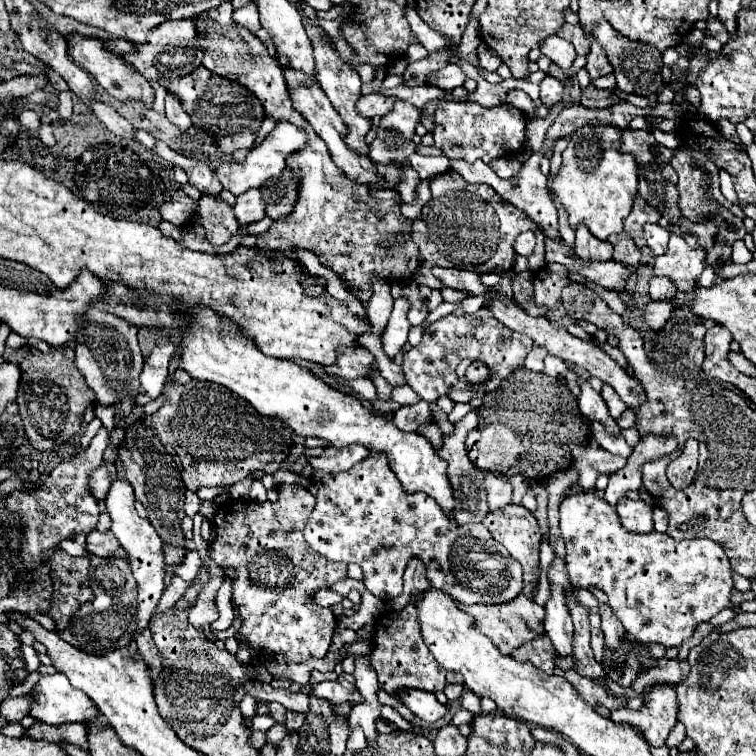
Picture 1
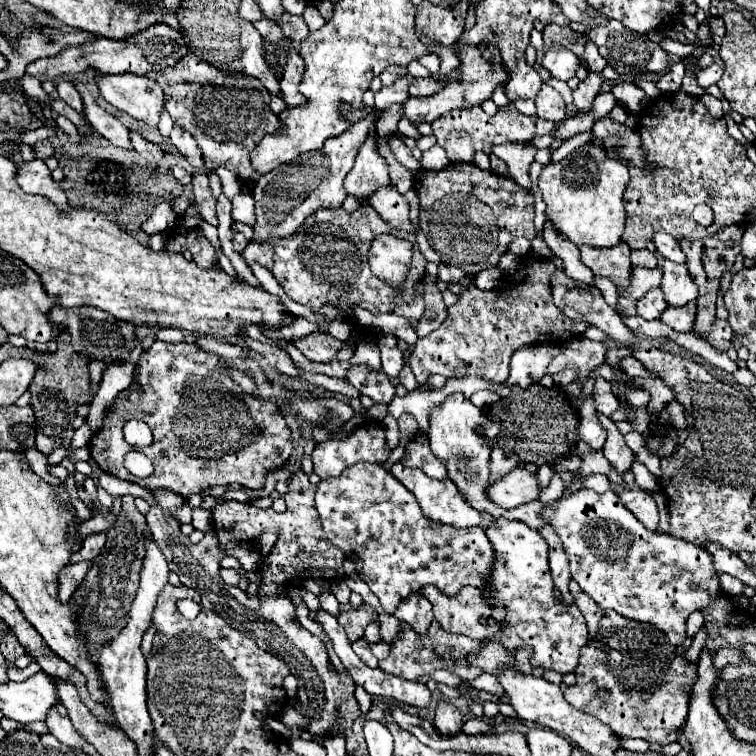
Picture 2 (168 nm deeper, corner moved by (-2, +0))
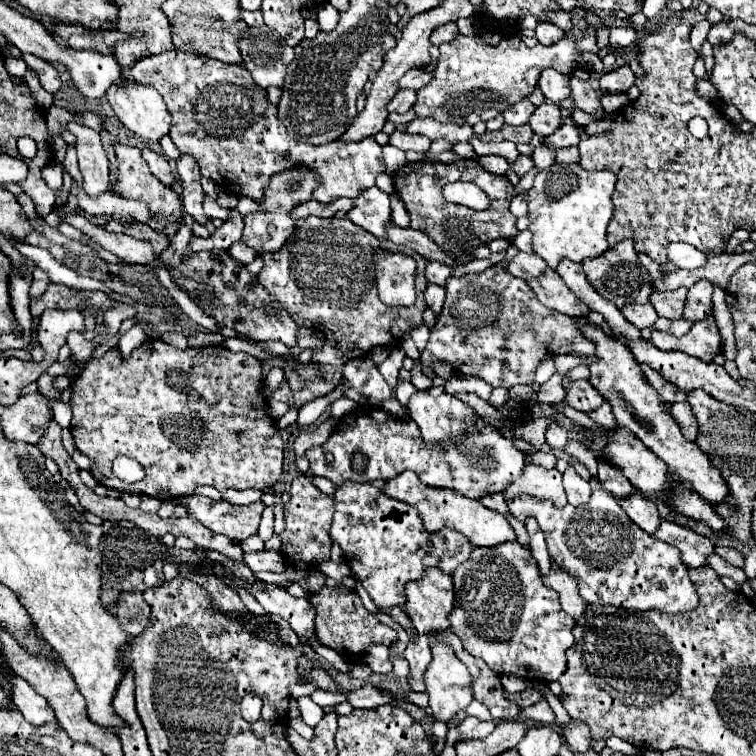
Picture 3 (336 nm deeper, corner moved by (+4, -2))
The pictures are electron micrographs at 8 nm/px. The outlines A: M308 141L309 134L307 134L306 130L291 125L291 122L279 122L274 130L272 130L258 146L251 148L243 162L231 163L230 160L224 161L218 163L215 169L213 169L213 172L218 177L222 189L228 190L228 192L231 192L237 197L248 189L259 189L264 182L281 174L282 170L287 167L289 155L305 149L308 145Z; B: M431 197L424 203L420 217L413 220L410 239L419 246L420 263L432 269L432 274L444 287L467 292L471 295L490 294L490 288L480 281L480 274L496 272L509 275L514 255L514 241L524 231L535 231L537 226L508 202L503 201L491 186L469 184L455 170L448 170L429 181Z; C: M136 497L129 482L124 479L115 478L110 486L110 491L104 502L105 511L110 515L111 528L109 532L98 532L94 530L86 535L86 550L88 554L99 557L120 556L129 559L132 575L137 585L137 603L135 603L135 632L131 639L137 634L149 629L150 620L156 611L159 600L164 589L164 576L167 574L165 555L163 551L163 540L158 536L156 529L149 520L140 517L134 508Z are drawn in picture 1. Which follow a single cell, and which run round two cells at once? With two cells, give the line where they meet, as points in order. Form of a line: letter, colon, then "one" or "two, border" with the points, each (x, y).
A: one
B: two, border (430, 268), (435, 265), (446, 268), (456, 267), (474, 271), (479, 275)
C: two, border (110, 531), (114, 534), (127, 558)

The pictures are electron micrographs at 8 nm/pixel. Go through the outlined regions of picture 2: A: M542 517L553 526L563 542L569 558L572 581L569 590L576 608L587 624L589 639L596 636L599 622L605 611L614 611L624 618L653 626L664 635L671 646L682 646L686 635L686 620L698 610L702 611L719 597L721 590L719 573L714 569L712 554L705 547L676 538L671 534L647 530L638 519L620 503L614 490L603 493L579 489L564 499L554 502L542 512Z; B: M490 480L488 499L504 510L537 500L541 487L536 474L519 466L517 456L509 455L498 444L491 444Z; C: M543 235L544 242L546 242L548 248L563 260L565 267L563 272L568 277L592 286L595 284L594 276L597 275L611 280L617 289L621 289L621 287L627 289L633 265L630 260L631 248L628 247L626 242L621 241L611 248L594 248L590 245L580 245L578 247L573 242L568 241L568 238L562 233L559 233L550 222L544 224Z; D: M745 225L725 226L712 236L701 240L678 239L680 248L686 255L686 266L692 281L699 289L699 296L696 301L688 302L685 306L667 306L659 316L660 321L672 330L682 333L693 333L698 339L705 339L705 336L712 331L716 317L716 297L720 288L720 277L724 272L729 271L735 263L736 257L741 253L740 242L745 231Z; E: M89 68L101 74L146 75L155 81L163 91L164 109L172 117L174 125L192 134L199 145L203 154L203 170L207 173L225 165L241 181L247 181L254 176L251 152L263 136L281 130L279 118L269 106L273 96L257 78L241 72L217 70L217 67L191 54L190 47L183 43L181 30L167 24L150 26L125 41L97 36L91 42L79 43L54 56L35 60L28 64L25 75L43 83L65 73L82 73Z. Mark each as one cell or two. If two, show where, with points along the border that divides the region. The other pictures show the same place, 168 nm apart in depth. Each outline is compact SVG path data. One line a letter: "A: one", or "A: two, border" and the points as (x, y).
A: two, border (573, 579), (597, 605), (605, 610)
B: two, border (518, 466), (503, 475), (489, 483)
C: two, border (579, 247), (580, 260), (595, 274)
D: two, border (696, 301), (694, 317), (692, 332)
E: two, border (190, 53), (184, 55), (171, 67), (159, 71), (148, 71), (145, 74)

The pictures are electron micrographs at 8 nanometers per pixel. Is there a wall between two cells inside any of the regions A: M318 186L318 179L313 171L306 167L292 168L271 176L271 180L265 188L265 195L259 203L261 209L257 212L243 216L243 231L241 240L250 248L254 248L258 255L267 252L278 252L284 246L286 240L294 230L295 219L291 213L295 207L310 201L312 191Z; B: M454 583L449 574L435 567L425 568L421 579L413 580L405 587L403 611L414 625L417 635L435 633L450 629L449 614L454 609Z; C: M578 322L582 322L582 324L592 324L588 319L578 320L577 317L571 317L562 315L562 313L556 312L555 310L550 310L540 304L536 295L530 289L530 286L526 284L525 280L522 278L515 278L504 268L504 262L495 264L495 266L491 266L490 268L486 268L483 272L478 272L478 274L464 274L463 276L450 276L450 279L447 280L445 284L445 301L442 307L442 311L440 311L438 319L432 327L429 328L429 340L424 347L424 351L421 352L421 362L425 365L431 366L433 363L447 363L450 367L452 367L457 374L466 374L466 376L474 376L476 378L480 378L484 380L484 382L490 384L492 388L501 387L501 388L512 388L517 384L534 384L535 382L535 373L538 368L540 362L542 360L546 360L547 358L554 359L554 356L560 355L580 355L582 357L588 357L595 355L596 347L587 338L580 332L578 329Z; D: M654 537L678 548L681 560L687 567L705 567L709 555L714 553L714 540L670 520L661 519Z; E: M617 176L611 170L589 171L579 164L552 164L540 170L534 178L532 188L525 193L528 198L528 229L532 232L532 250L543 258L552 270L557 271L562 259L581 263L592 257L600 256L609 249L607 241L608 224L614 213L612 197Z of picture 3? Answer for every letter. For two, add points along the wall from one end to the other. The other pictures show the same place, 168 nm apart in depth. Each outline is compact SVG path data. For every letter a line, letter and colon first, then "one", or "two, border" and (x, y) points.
A: one
B: one
C: one
D: one
E: one

